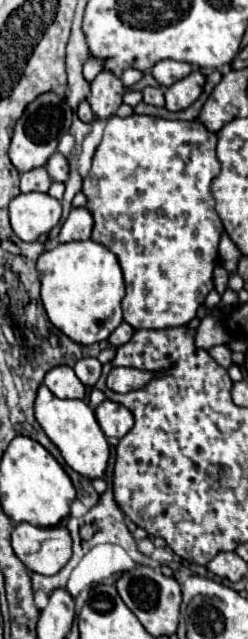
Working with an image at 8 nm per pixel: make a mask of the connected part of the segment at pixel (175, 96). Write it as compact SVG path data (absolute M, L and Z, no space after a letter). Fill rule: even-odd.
M200 70L190 72L186 78L178 80L176 84L168 86L164 90L166 96L166 108L172 112L184 110L190 104L196 102L196 98L202 94L202 86L204 86L204 76Z

